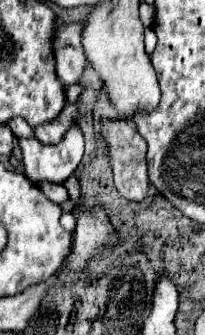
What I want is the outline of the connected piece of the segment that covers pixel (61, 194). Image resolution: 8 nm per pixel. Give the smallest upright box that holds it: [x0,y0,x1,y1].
[38,183,68,205]

